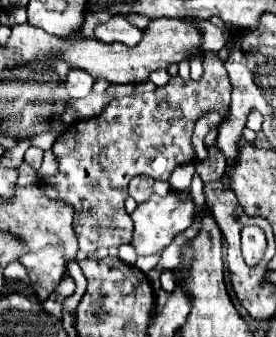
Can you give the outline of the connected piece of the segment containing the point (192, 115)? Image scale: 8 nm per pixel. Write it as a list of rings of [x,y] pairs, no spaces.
[[[205,53],[203,57],[203,79],[201,81],[183,81],[179,75],[171,77],[165,87],[157,87],[157,91],[137,93],[125,97],[117,97],[109,101],[99,117],[77,121],[71,129],[67,129],[53,145],[53,151],[59,161],[57,175],[39,181],[41,191],[51,199],[61,199],[75,209],[79,225],[75,227],[79,249],[83,253],[97,251],[101,247],[119,247],[131,241],[133,235],[133,221],[125,211],[127,199],[127,185],[137,175],[147,175],[159,181],[167,181],[175,167],[185,163],[195,163],[195,151],[191,145],[191,135],[195,121],[199,119],[201,111],[219,111],[227,115],[229,111],[229,95],[231,85],[225,73],[223,63],[217,59],[215,53]]]

